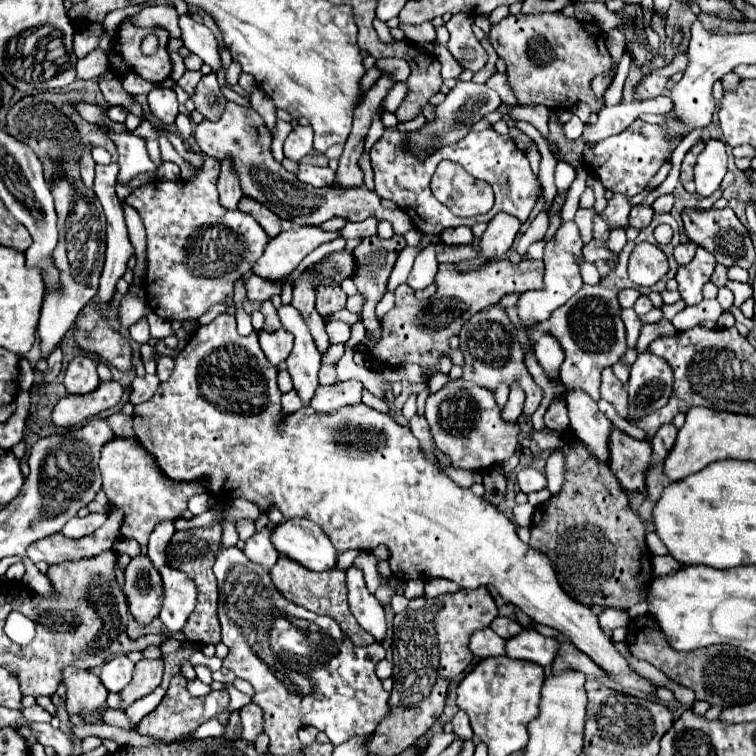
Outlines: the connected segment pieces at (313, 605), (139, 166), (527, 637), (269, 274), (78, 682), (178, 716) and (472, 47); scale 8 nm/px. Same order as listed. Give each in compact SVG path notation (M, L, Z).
M280 555L276 565L270 569L270 577L276 585L276 589L292 603L296 605L302 605L304 609L312 611L312 613L318 613L318 615L328 615L332 619L336 619L342 627L342 631L352 639L354 645L358 647L366 647L370 643L374 643L376 639L364 631L358 621L354 619L354 615L350 613L350 607L348 607L348 601L346 601L346 573L342 569L330 569L330 571L322 571L322 573L316 573L316 571L310 571L310 569L304 569L300 563L292 561L290 557L284 557Z
M108 129L108 137L112 139L112 143L116 145L118 155L120 155L118 179L122 183L130 181L134 175L138 175L142 171L154 171L156 169L154 161L146 153L144 139L136 137L134 133L128 133L128 131L116 133L112 129Z
M522 629L518 635L506 639L506 657L524 659L542 667L550 665L558 653L558 641L544 637L534 629Z
M314 225L292 227L270 239L262 257L252 267L252 273L266 279L282 279L290 275L310 251L336 237L340 237L340 231L324 231Z
M64 669L62 683L66 685L66 709L68 713L96 713L104 709L108 689L102 685L98 675L84 669Z
M176 675L172 677L170 681L170 689L168 693L164 695L162 703L152 711L148 713L136 727L136 731L140 735L148 735L148 737L154 737L162 743L172 743L172 741L178 741L178 739L186 739L190 737L198 725L202 725L206 719L210 717L216 717L222 709L226 709L230 697L228 697L228 691L212 691L210 695L206 697L192 697L188 693L188 687L186 687L186 679L182 675Z
M464 13L452 15L452 19L446 23L446 29L450 31L448 51L464 69L480 71L488 63L488 53L474 37L472 23L474 23L474 17L468 17Z

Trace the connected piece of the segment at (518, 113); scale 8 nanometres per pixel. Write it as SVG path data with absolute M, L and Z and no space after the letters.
M518 105L510 111L512 119L522 119L522 121L532 123L540 131L540 135L546 139L550 151L554 153L556 146L551 144L550 139L548 139L548 115L550 115L550 109L544 105L524 105L524 107Z

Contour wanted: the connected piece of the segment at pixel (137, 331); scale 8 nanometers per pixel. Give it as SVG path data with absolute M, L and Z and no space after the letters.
M142 317L136 325L130 327L130 335L132 335L132 339L138 341L138 343L148 343L148 341L150 341L150 331L148 331L148 321L146 321L146 317Z

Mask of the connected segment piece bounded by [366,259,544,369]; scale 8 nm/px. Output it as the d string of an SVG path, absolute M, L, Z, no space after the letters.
M494 259L488 261L480 271L474 273L456 273L450 263L440 265L436 283L438 291L434 297L428 299L428 303L422 303L414 297L414 291L404 283L400 285L394 295L396 303L380 319L382 323L382 339L378 343L370 343L368 355L386 365L404 365L404 363L418 363L424 367L438 369L438 361L444 353L452 357L454 365L464 365L464 357L458 349L450 349L448 339L456 333L460 333L464 321L468 321L472 315L476 315L482 307L496 305L504 295L508 293L526 293L532 289L544 289L544 263L542 261L520 261L518 265L512 265L508 259Z

